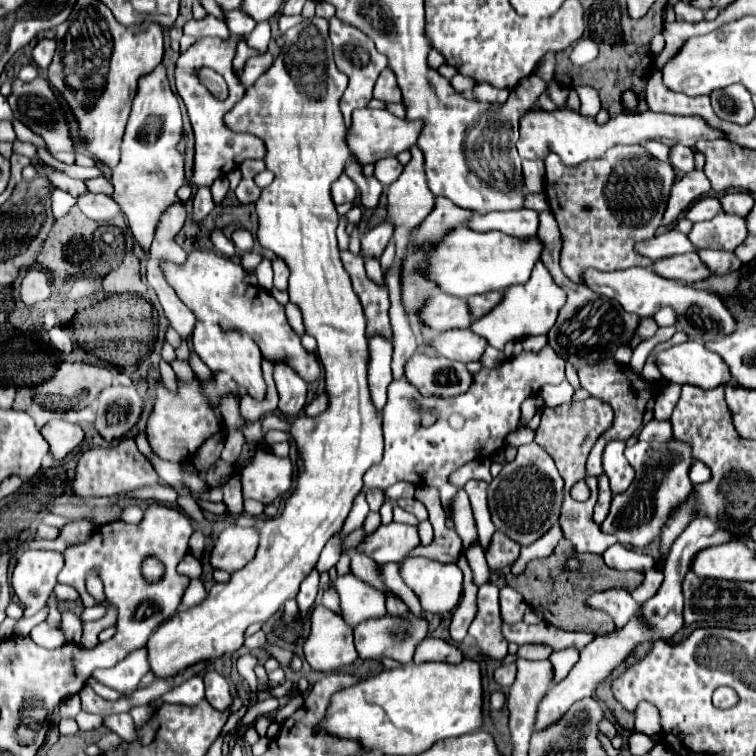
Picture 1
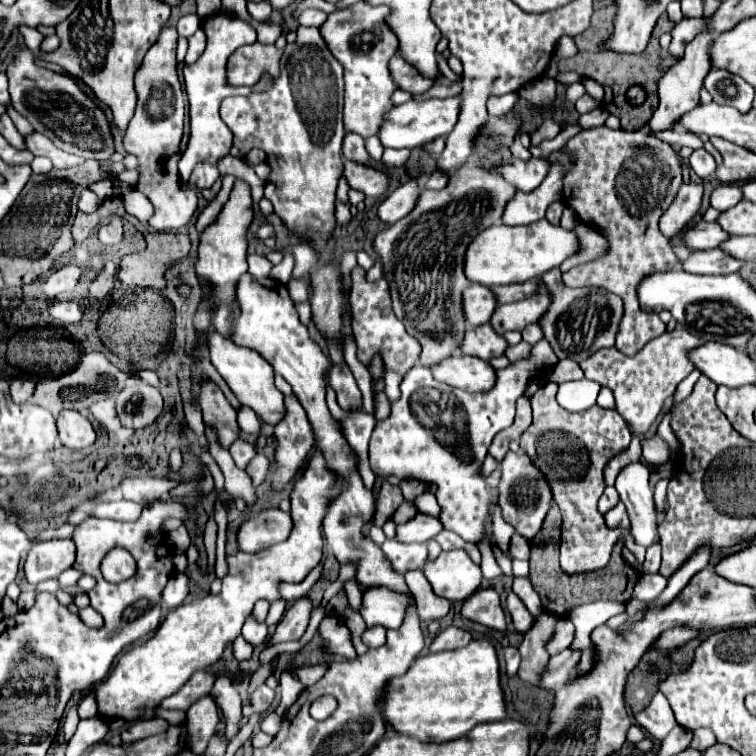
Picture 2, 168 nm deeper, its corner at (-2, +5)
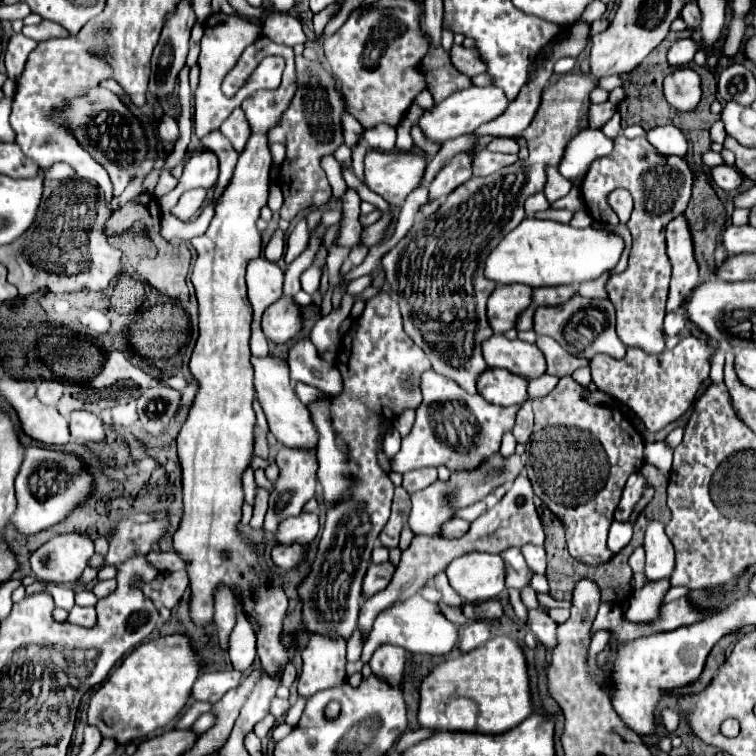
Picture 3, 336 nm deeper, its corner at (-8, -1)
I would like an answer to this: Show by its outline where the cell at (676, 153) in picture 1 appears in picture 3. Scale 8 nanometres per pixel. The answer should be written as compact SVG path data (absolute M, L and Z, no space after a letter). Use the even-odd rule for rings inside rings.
M715 166L711 168L711 178L727 192L733 192L743 184L743 174L735 166Z

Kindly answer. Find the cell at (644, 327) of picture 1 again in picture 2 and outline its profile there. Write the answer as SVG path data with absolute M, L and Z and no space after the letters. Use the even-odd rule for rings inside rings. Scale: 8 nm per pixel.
M601 126L579 132L561 148L561 152L565 150L565 154L573 156L573 166L563 178L561 202L575 212L579 222L603 230L609 246L605 256L565 272L563 282L571 288L607 288L623 298L625 316L617 334L617 350L627 356L637 354L651 338L665 332L659 314L645 314L639 308L635 294L637 280L649 272L675 268L679 262L671 242L659 232L657 222L681 186L681 162L669 144L651 136L635 134L643 132L609 130ZM625 164L627 174L621 174Z

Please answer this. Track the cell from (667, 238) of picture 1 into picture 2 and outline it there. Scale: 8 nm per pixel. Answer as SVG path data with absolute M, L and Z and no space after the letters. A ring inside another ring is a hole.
M697 222L681 234L681 240L689 250L709 250L717 248L721 240L727 240L727 232L721 232L721 228L717 228L715 222Z

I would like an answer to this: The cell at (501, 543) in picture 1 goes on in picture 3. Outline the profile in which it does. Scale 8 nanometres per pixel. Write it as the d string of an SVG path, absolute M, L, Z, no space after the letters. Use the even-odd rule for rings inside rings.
M527 544L527 546L521 548L521 552L523 552L523 556L525 556L525 560L527 560L527 564L531 566L533 572L545 574L547 560L545 560L545 548L543 546L531 546L531 544Z

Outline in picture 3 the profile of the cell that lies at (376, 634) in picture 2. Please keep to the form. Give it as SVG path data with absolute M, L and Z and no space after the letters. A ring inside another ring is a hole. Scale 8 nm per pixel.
M379 646L369 662L373 674L383 682L397 686L405 674L405 650L399 646Z

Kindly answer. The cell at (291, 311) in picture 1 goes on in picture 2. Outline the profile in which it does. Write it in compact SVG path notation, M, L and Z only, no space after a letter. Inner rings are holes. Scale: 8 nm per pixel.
M301 278L301 280L291 280L287 284L289 296L293 300L293 304L301 304L309 298L309 278Z

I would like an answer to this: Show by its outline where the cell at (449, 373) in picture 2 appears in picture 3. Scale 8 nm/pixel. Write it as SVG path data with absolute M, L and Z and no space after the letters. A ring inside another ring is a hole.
M487 368L477 382L479 394L487 398L487 402L499 406L513 406L527 402L529 400L527 384L529 382L525 378L515 376L509 370L501 368Z

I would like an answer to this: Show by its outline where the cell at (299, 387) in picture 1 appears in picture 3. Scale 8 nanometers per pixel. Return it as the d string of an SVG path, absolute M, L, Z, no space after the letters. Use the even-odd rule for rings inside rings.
M279 446L275 462L279 464L281 476L275 482L275 492L271 492L271 496L269 496L269 510L265 514L265 530L271 532L271 534L277 532L279 524L285 518L301 514L305 502L315 496L315 486L317 486L317 476L315 476L317 474L317 458L315 458L315 452L293 450L293 448Z

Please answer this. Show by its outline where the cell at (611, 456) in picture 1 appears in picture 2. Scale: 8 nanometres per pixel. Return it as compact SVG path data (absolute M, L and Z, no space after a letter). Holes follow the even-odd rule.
M639 460L627 464L615 480L615 490L627 506L635 540L643 546L653 544L657 540L657 514L653 488L649 486L649 468Z

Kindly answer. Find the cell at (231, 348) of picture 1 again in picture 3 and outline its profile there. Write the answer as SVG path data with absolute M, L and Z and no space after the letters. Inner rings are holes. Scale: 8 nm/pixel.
M265 356L265 358L251 358L253 368L255 368L255 392L257 398L265 410L269 428L277 442L281 442L287 448L305 448L305 450L315 450L319 442L319 432L313 424L311 412L301 400L297 398L291 382L289 382L289 366L285 360L277 356Z

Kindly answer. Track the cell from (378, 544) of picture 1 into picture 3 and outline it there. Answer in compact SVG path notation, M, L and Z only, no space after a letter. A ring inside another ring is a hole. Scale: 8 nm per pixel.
M453 518L451 522L443 524L443 538L461 538L469 530L469 522L461 518Z

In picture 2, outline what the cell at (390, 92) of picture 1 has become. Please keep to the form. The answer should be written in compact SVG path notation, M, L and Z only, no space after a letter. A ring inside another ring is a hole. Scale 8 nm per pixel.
M395 52L395 56L391 58L389 70L391 70L391 78L395 80L397 88L409 94L423 94L427 88L433 86L433 80L425 80L423 76L417 76L417 72L413 72L413 68L409 68L405 60L401 60L399 52Z

